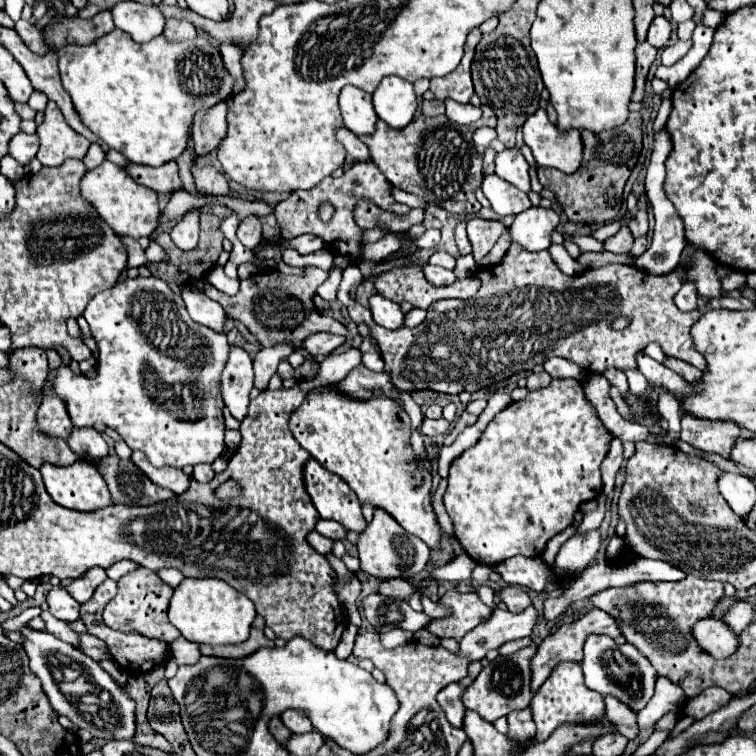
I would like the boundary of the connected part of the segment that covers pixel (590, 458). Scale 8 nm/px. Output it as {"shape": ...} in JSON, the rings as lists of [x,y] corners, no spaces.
{"shape":[[[552,379],[548,387],[530,391],[526,399],[510,403],[488,423],[478,443],[450,465],[444,507],[464,551],[482,565],[496,565],[514,555],[538,557],[548,539],[572,525],[578,505],[600,495],[600,463],[610,441],[612,435],[608,435],[598,415],[592,415],[592,407],[576,379]]]}

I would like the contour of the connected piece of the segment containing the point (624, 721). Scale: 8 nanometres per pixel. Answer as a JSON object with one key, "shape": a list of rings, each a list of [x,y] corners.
{"shape":[[[612,695],[604,697],[604,705],[606,705],[606,719],[612,721],[612,725],[616,725],[616,731],[626,735],[628,739],[634,739],[638,735],[636,713]]]}

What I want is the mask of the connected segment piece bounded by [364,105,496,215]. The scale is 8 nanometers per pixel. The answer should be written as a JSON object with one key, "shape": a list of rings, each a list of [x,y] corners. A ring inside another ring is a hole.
{"shape":[[[482,105],[482,119],[470,125],[458,125],[446,119],[446,115],[420,115],[404,129],[388,129],[384,121],[378,121],[376,131],[372,135],[364,135],[364,143],[370,149],[372,161],[394,187],[418,195],[450,213],[476,215],[482,205],[474,197],[474,191],[480,187],[484,175],[482,155],[476,151],[472,135],[474,129],[484,125],[496,127],[496,115],[488,105]]]}

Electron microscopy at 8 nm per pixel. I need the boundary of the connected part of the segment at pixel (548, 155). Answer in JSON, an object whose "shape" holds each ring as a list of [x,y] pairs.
{"shape":[[[538,109],[526,119],[522,133],[524,143],[532,149],[534,159],[540,167],[554,167],[564,173],[576,171],[576,167],[580,167],[580,131],[560,131],[554,123],[550,123],[544,109]]]}

